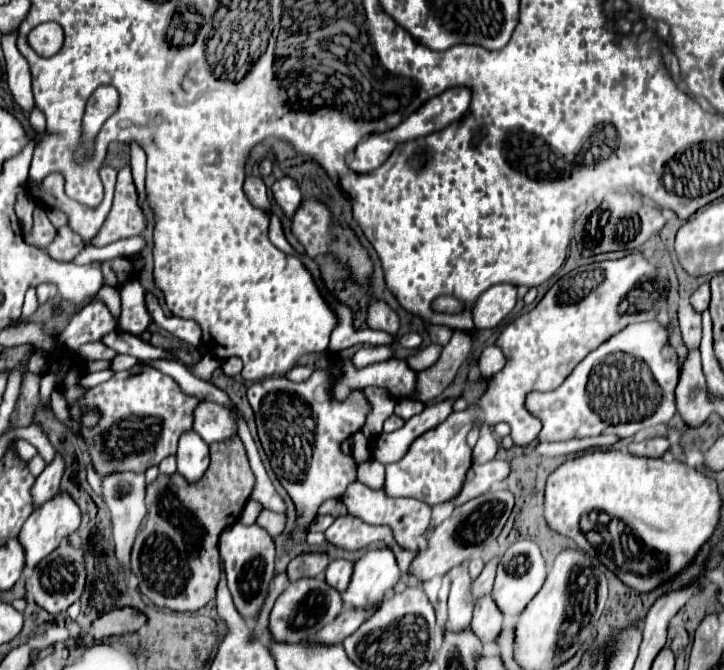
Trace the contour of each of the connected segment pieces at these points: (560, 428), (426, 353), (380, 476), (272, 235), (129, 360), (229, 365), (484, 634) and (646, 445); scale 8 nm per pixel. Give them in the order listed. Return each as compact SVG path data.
M644 321L624 327L620 333L604 341L600 349L592 351L582 363L578 363L578 367L558 389L548 393L540 391L528 393L524 405L542 423L538 441L568 441L574 437L582 439L604 433L612 433L618 439L626 439L634 437L638 431L646 427L668 423L672 419L672 415L676 413L674 403L676 383L678 383L678 359L668 345L666 331L658 321Z
M428 345L426 349L422 349L422 351L411 355L407 359L407 363L411 369L420 372L434 365L434 363L438 361L440 353L442 353L442 347L438 347L438 345Z
M370 459L366 463L358 465L358 481L364 481L364 485L372 489L382 489L384 487L384 465Z
M273 213L270 215L270 226L268 236L270 241L286 254L296 255L296 251L287 241L280 219Z
M118 354L112 360L110 369L112 369L114 372L119 372L122 370L128 370L138 363L139 363L138 359L131 355Z
M230 357L230 359L222 361L222 371L224 371L226 375L234 377L234 375L238 375L238 373L242 371L242 363L243 362L239 357Z
M486 595L474 607L474 617L470 621L470 629L484 645L488 645L498 639L498 635L502 631L502 621L504 621L504 617L500 615L496 603L492 603L492 597Z
M652 437L652 439L644 439L644 441L632 441L628 445L628 451L632 455L640 455L640 457L662 457L668 449L670 449L670 443L664 437Z

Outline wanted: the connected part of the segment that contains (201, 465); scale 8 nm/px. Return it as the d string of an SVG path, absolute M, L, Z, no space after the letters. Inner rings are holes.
M184 431L178 441L178 451L176 451L176 461L178 461L178 473L184 475L190 483L200 479L204 471L208 469L210 455L208 455L208 445L196 431Z

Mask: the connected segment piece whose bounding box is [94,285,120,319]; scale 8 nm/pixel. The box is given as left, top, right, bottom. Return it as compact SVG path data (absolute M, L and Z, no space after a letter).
M104 285L104 287L96 293L94 299L96 299L96 301L104 301L104 303L108 305L108 309L112 311L112 315L114 315L116 319L120 317L120 293L118 293L118 289Z

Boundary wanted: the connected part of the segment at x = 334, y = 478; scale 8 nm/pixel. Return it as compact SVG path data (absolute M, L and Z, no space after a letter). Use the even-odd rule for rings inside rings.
M334 359L330 367L314 371L304 383L270 377L264 379L264 385L252 385L248 389L248 401L256 415L260 443L270 459L272 471L278 475L298 509L300 527L296 537L300 541L306 539L308 525L316 517L318 505L326 499L338 499L348 483L356 479L356 463L352 457L340 453L340 443L364 427L370 403L362 389L354 389L344 401L338 401L332 387L340 375L342 363L340 359Z

